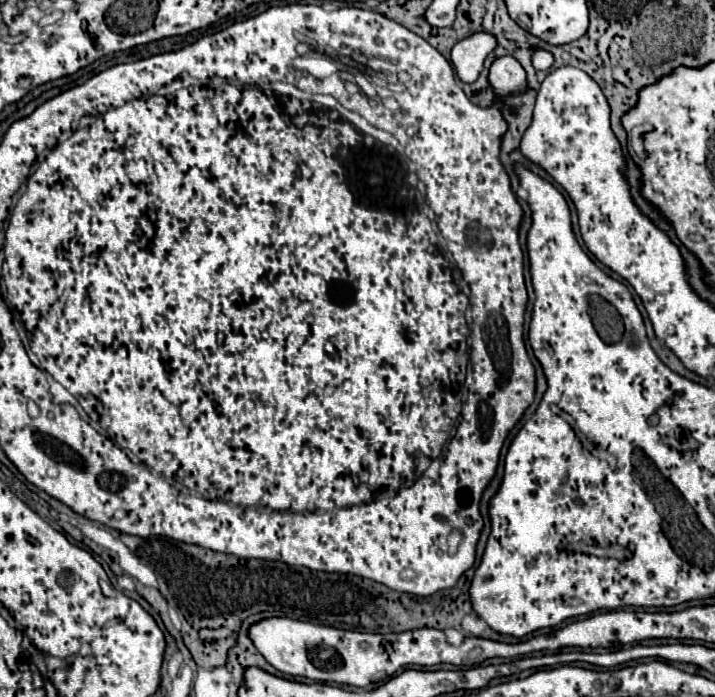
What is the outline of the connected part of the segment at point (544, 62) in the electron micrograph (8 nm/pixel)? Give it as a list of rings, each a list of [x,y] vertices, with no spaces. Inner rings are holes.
[[[535,52],[533,56],[535,70],[549,70],[551,64],[553,64],[553,56],[549,52]]]

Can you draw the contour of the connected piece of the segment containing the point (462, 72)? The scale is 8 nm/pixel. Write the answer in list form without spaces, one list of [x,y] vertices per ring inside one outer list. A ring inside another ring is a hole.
[[[485,32],[473,34],[453,46],[451,62],[453,62],[461,82],[471,84],[479,78],[479,72],[483,70],[483,62],[487,58],[487,54],[495,50],[495,46],[497,46],[495,36],[489,36]]]

